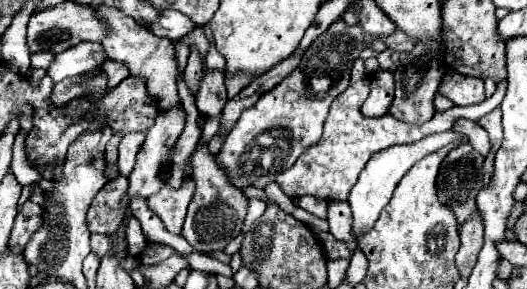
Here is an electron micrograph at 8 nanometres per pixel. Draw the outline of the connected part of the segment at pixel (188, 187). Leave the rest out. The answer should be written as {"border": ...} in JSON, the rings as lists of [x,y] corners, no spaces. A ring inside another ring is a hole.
{"border":[[[161,169],[160,179],[164,181],[164,185],[156,195],[148,197],[148,203],[150,203],[152,211],[158,213],[164,227],[170,233],[180,235],[182,223],[184,223],[184,217],[186,217],[186,209],[188,209],[188,205],[194,197],[194,181],[186,179],[180,189],[174,190],[166,185],[166,179],[169,179],[169,169],[164,169],[164,171]]]}

